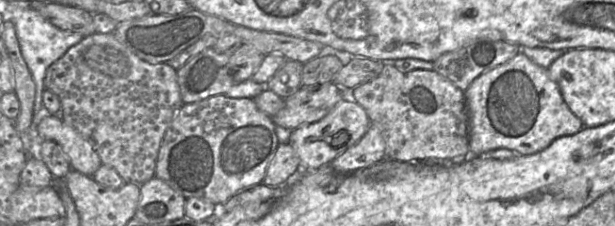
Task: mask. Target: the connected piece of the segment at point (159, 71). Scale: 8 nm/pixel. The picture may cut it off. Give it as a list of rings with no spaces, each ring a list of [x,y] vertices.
[[[96,32],[84,37],[79,43],[69,48],[61,58],[47,68],[44,77],[44,87],[58,96],[61,103],[61,119],[93,145],[99,154],[102,164],[112,167],[122,177],[125,183],[142,185],[155,176],[156,162],[165,132],[177,111],[184,104],[180,96],[176,71],[168,63],[150,64],[143,61],[125,45],[120,43],[113,33],[102,34]]]

